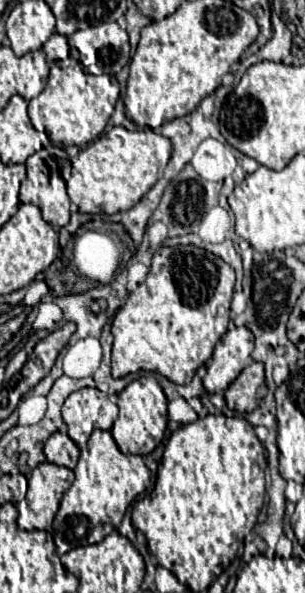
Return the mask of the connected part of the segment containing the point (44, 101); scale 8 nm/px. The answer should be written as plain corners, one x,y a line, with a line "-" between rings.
73,57
63,59
61,63
53,63
47,87
36,99
28,103
29,121
33,129
39,133
41,143
37,151
50,146
51,141
55,145
77,145
77,147
87,145
105,129
117,99
119,99
119,83
115,77
87,75
81,71
79,61
75,61

